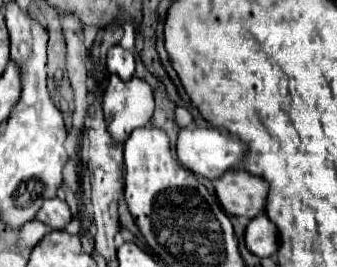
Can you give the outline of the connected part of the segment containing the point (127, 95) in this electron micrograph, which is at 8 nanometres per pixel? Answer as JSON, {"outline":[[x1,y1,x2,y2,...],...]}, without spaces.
{"outline":[[110,75,102,107,110,135,124,143,136,127,150,123,154,111,152,87,140,77,122,81,118,75]]}

